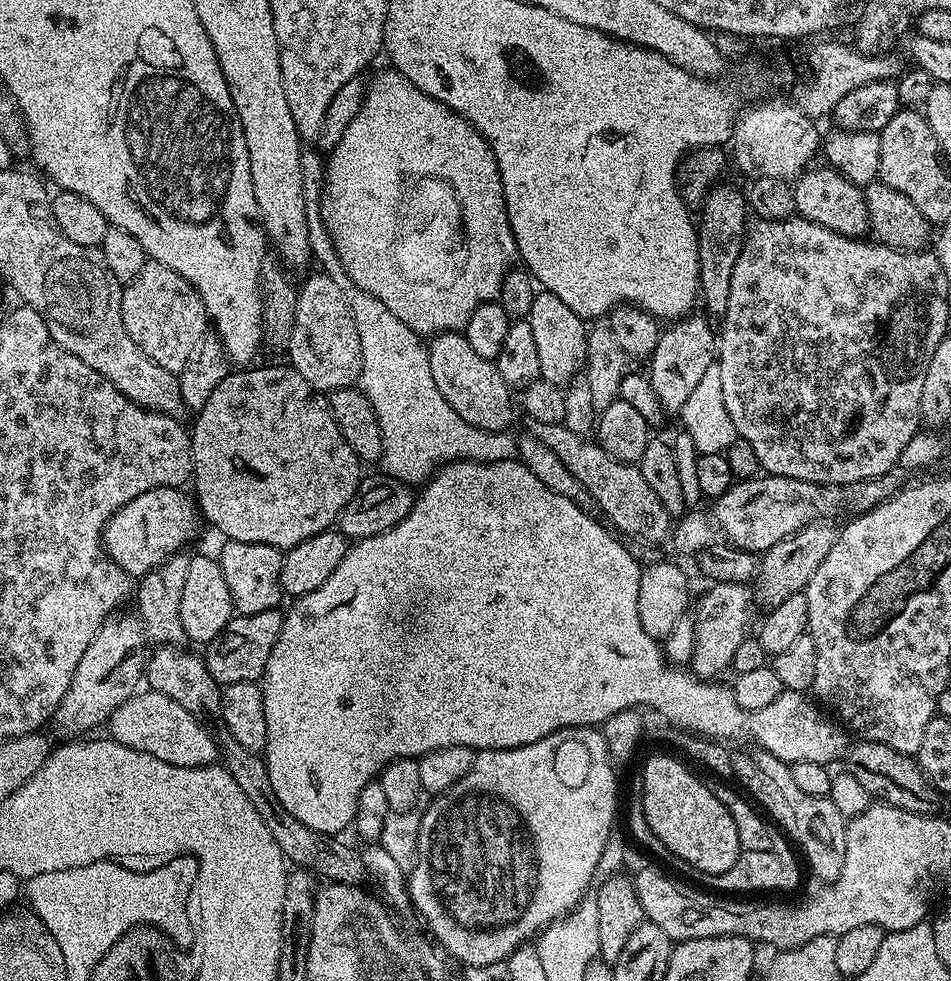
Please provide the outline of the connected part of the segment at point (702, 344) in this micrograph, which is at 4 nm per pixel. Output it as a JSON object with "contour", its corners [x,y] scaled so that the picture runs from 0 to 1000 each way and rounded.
{"contour":[[[725,320],[712,328],[703,329],[695,337],[692,353],[688,353],[683,364],[686,397],[690,409],[699,421],[715,421],[717,414],[721,414],[727,400],[734,394],[738,381],[747,377],[747,373],[755,363],[755,338],[750,327],[743,321],[732,321]]]}

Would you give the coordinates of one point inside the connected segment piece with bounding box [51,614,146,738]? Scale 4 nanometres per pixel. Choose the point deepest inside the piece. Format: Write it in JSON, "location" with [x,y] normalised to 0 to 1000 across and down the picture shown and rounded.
{"location":[116,685]}

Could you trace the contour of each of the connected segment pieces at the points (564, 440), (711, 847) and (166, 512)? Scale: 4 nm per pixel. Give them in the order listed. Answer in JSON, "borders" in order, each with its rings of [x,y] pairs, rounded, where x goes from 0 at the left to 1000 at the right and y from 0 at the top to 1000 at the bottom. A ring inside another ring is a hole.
{"borders":[[[[555,428],[553,434],[558,444],[566,446],[566,451],[573,452],[578,459],[583,459],[583,463],[591,467],[591,475],[595,475],[595,479],[599,479],[599,483],[604,483],[604,487],[608,487],[612,495],[616,495],[616,499],[623,505],[624,515],[639,525],[638,533],[649,543],[657,547],[670,546],[671,549],[678,550],[676,554],[681,557],[694,557],[697,550],[699,554],[703,549],[709,537],[708,527],[703,526],[700,516],[692,512],[688,499],[683,499],[679,487],[675,487],[669,473],[659,473],[637,463],[635,456],[626,448],[609,444],[592,431],[575,432]]],[[[707,771],[683,772],[677,779],[673,803],[677,806],[675,823],[683,846],[713,875],[726,879],[733,890],[759,891],[772,883],[779,870],[772,834],[751,813],[748,802],[740,800],[717,776]]],[[[188,496],[163,497],[132,512],[109,533],[109,562],[137,589],[151,587],[186,563],[197,560],[212,535],[208,515]]]]}

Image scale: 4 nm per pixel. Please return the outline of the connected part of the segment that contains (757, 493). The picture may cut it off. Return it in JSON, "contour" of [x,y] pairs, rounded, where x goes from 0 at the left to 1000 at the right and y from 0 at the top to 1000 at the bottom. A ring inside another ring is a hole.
{"contour":[[[807,483],[796,484],[794,487],[789,489],[779,489],[771,492],[769,497],[766,497],[757,506],[752,507],[751,514],[753,514],[753,530],[751,526],[751,534],[754,539],[757,538],[761,541],[760,549],[764,554],[769,555],[772,559],[779,559],[785,563],[793,563],[796,565],[802,565],[807,563],[810,557],[814,557],[818,552],[822,552],[828,546],[834,546],[839,540],[843,540],[850,534],[857,534],[865,531],[868,528],[879,528],[883,521],[889,518],[892,524],[903,524],[906,522],[913,522],[916,518],[922,518],[927,512],[932,512],[937,506],[942,505],[944,501],[944,492],[942,493],[941,484],[935,483],[933,485],[921,485],[918,489],[903,489],[897,493],[881,494],[881,493],[853,493],[852,491],[843,491],[842,489],[836,489],[835,487],[822,487],[821,485],[809,485]]]}

